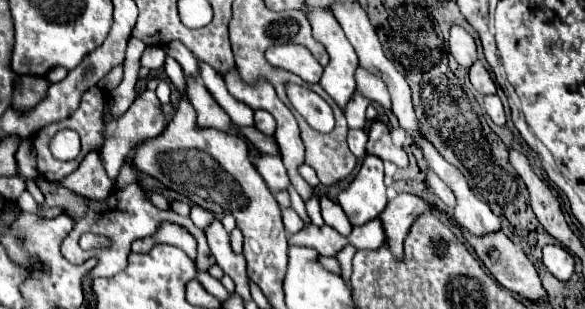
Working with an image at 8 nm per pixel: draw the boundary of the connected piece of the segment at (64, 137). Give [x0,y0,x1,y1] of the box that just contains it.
[50,130,80,159]

